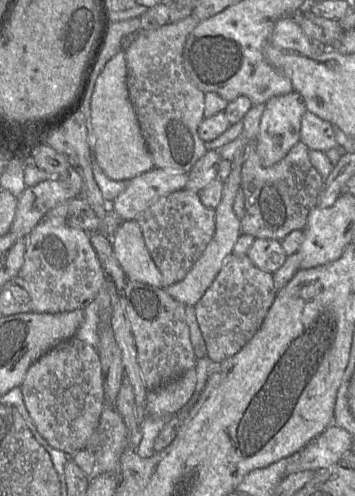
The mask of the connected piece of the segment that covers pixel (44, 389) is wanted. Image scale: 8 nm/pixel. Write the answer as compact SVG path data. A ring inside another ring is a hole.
M76 337L60 342L29 367L20 388L38 432L50 446L70 456L86 447L105 405L97 349Z

